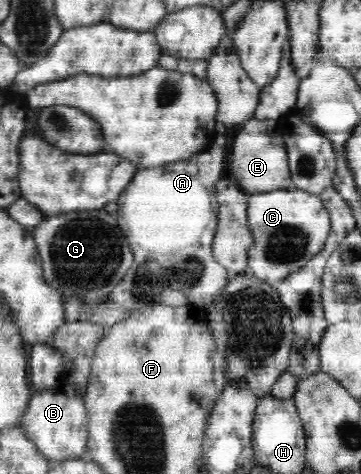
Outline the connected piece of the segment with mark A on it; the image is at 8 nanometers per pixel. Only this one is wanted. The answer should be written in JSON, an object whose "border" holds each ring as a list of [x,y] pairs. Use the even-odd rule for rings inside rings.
{"border":[[[221,135],[217,137],[217,143],[212,142],[205,151],[194,154],[181,163],[167,163],[167,165],[143,169],[135,175],[135,179],[130,180],[125,191],[116,200],[118,211],[115,219],[118,220],[118,226],[134,253],[133,265],[118,283],[116,290],[109,293],[107,301],[99,303],[97,307],[93,307],[93,304],[81,303],[76,296],[63,295],[66,322],[89,320],[108,330],[114,324],[128,319],[132,312],[145,306],[152,306],[154,303],[172,307],[195,306],[202,310],[218,303],[222,288],[229,283],[227,270],[212,254],[212,243],[219,223],[219,202],[215,197],[216,183],[221,179],[225,169],[226,147],[227,135],[225,139]]]}

